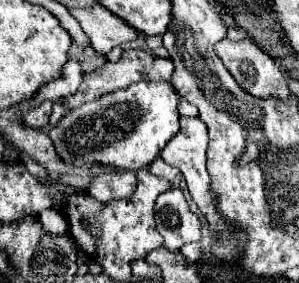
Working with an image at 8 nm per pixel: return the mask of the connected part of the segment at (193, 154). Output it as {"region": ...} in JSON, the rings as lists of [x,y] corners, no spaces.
{"region":[[[182,118],[180,120],[180,132],[172,138],[172,142],[168,142],[164,146],[164,150],[160,152],[160,156],[164,158],[166,164],[176,166],[186,184],[188,184],[188,192],[194,198],[194,202],[198,204],[200,212],[208,218],[210,222],[210,230],[218,232],[222,238],[226,238],[226,234],[230,234],[230,228],[226,226],[226,222],[216,214],[214,210],[214,196],[210,192],[210,182],[208,182],[208,172],[206,172],[206,152],[208,152],[208,132],[206,132],[206,124],[200,118]]]}

